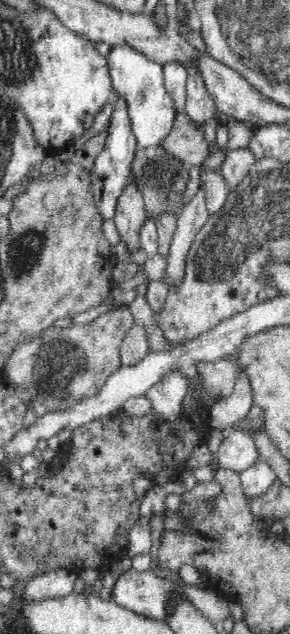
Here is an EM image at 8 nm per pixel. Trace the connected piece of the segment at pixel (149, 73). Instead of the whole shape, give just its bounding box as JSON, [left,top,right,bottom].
[106,45,176,147]

